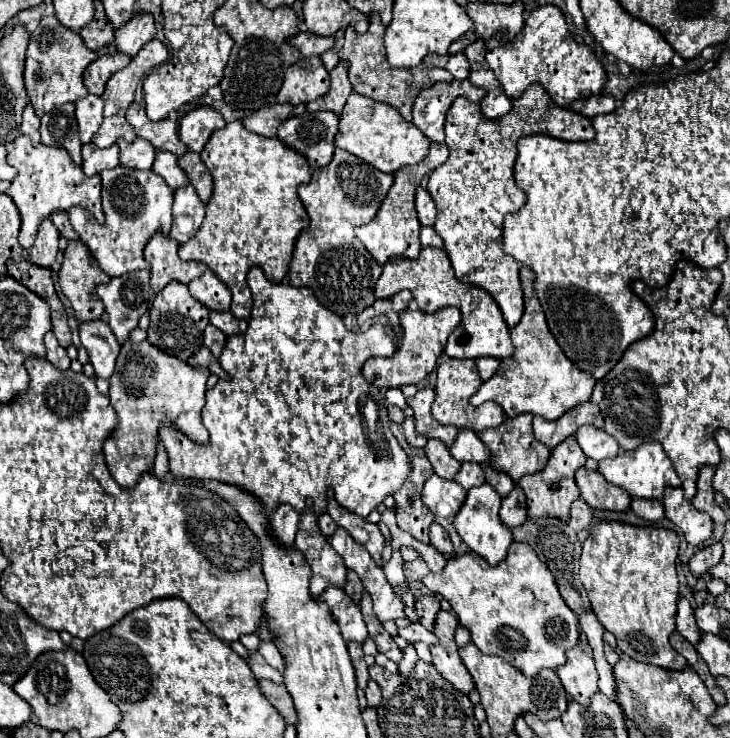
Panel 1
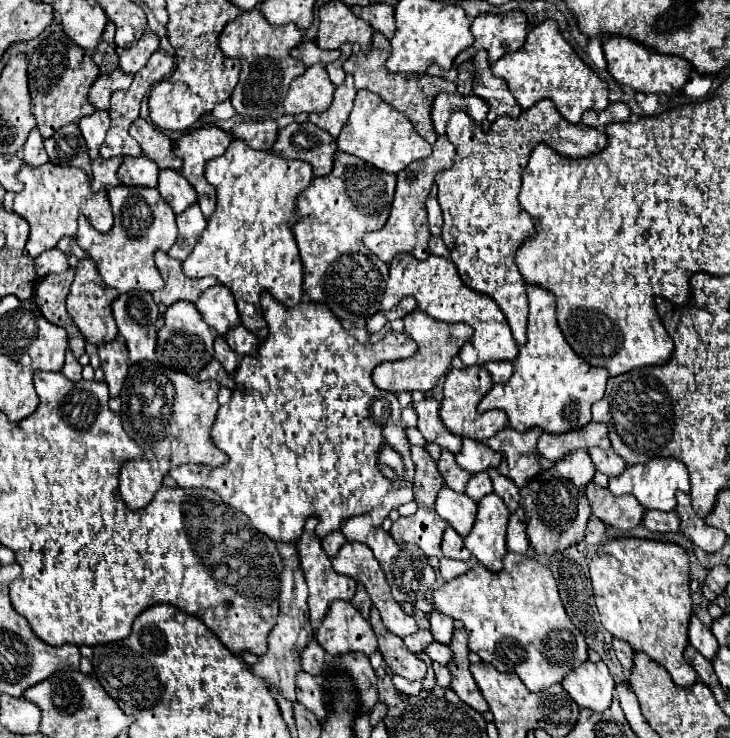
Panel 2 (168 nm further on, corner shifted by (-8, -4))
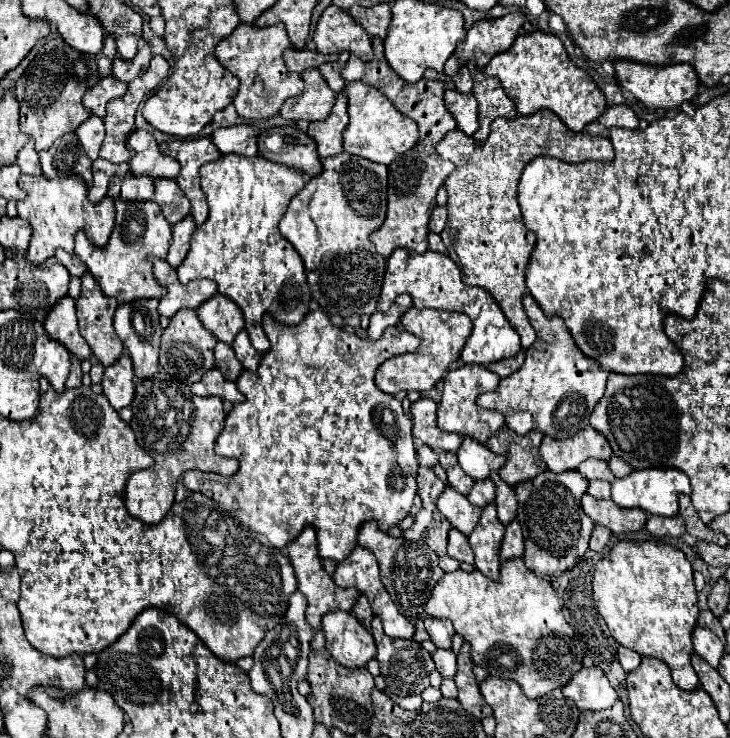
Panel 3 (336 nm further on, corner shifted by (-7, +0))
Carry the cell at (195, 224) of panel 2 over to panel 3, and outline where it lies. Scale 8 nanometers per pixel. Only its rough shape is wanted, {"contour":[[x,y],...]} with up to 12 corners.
{"contour":[[193,216],[173,226],[167,262],[177,268],[197,226]]}

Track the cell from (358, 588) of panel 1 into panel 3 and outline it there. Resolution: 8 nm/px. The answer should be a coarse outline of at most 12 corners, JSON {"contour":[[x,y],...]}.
{"contour":[[359,596],[353,616],[369,630],[373,612],[369,600]]}

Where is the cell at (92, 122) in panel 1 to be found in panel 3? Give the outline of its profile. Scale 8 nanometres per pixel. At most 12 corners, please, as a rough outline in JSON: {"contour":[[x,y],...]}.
{"contour":[[97,116],[87,118],[75,134],[87,156],[99,158],[105,128]]}

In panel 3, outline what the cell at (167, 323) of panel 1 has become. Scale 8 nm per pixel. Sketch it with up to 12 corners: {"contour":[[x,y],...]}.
{"contour":[[195,312],[163,332],[159,364],[191,386],[209,368],[217,338]]}

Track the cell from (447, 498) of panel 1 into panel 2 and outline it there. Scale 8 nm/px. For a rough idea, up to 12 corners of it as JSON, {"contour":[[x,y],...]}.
{"contour":[[444,486],[436,512],[464,538],[476,502]]}

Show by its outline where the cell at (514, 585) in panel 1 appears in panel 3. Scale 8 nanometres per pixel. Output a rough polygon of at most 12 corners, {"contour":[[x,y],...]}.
{"contour":[[523,560],[497,582],[455,570],[425,614],[531,700],[563,688],[583,644]]}

